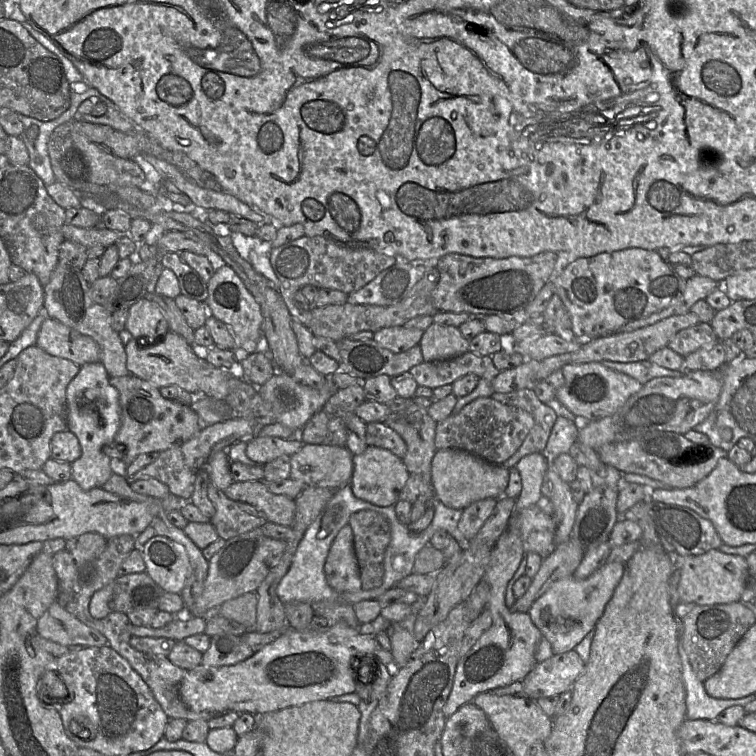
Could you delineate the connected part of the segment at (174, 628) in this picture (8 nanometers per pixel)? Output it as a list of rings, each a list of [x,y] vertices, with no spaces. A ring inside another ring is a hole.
[[[179,615],[161,628],[151,626],[130,626],[134,637],[165,637],[175,641],[183,641],[186,637],[204,633],[207,617]]]

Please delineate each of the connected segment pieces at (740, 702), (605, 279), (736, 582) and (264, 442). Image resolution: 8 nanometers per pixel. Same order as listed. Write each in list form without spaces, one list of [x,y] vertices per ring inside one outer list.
[[[679,639],[678,651],[682,662],[682,677],[686,690],[687,719],[715,721],[726,708],[731,706],[744,707],[755,699],[754,694],[737,699],[721,699],[709,696],[705,691],[704,683],[693,672],[681,639]]]
[[[628,248],[603,252],[593,257],[577,258],[561,275],[554,276],[553,271],[551,282],[554,293],[559,295],[570,314],[575,338],[593,340],[620,332],[620,329],[628,323],[644,319],[669,307],[682,297],[687,279],[679,276],[656,250]]]
[[[711,549],[701,555],[675,555],[675,567],[679,570],[678,594],[681,602],[697,605],[737,602],[748,582],[746,557],[725,554],[719,549]]]
[[[254,435],[247,441],[246,455],[258,465],[264,465],[282,455],[292,456],[303,444],[298,436],[282,439]]]

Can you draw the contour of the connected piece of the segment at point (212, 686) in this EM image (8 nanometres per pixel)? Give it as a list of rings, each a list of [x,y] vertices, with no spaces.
[[[345,622],[304,631],[286,627],[276,640],[244,661],[220,667],[199,665],[186,671],[179,686],[179,696],[194,712],[235,711],[253,715],[328,700],[354,693],[357,675],[360,683],[368,686],[370,661],[363,662],[362,657],[374,657],[380,649],[375,636],[365,635]]]

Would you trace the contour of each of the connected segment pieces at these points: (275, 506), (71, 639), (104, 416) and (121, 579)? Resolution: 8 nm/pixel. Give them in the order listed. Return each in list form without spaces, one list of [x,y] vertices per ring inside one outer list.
[[[264,480],[236,482],[224,490],[225,495],[235,501],[254,506],[263,512],[267,521],[291,527],[295,517],[295,500],[285,495],[270,492]]]
[[[58,601],[39,618],[37,633],[45,639],[67,647],[71,645],[94,647],[108,644],[107,638],[102,633],[81,622]]]
[[[99,361],[87,363],[80,367],[79,372],[70,381],[66,390],[67,398],[67,429],[77,437],[81,456],[71,463],[71,478],[85,491],[93,488],[103,487],[113,474],[110,469],[110,458],[102,451],[102,447],[114,440],[121,425],[121,406],[119,402],[119,392],[110,382],[104,365]]]
[[[145,571],[118,576],[93,594],[89,611],[94,618],[100,619],[113,611],[127,613],[147,608],[158,609],[164,592]]]

